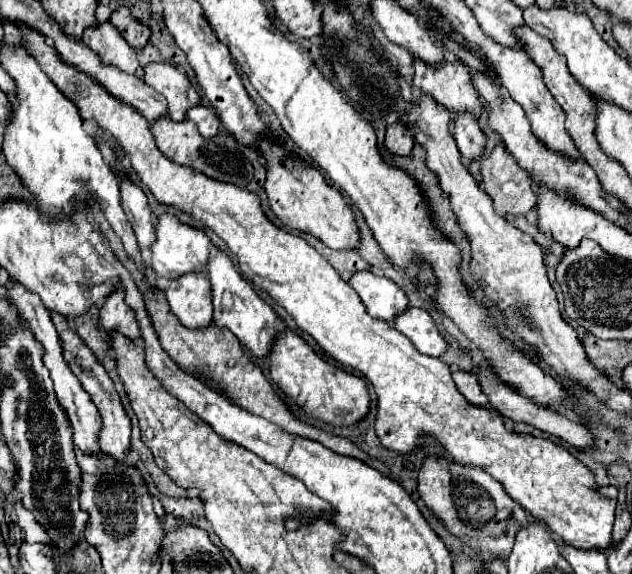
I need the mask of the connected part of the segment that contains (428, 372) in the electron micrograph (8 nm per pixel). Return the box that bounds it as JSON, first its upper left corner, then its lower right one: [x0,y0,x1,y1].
[22,33,616,551]

